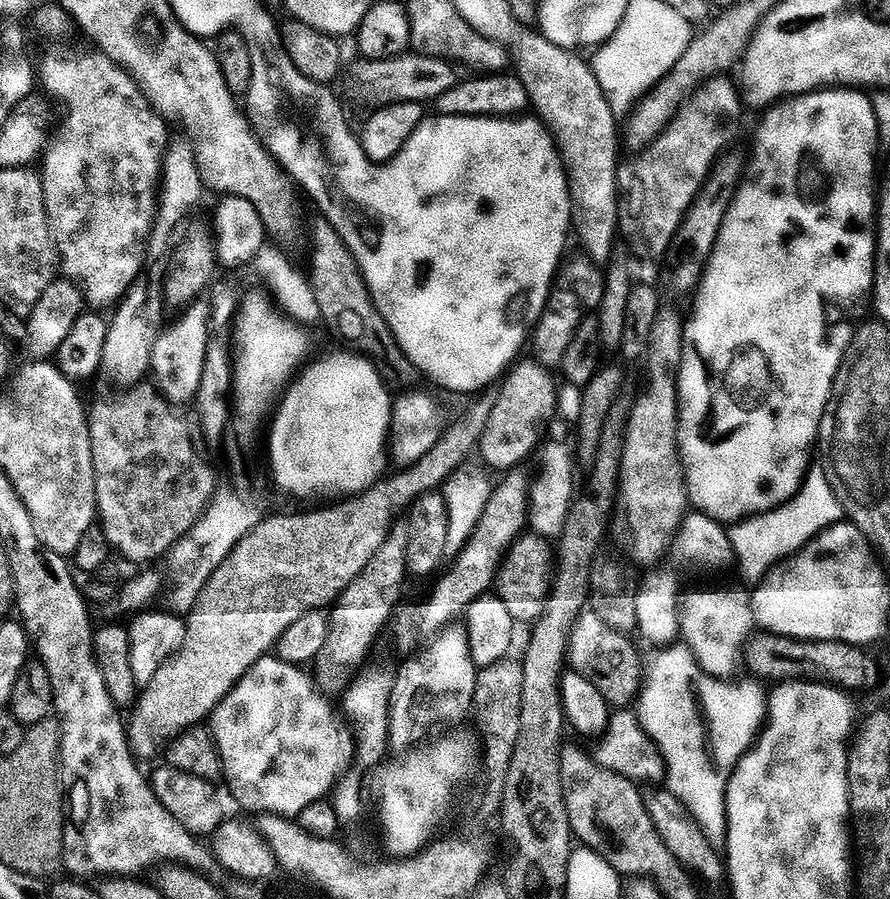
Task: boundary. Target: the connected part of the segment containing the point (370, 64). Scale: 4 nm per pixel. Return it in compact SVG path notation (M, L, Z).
M403 54L384 60L358 59L349 70L348 88L360 100L375 110L386 104L422 104L435 102L439 96L446 94L450 86L460 83L462 73L457 65L440 56L422 56Z

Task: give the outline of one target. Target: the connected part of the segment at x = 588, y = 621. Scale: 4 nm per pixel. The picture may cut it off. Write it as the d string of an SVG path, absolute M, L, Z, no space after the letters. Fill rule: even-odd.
M585 610L576 617L576 622L572 625L572 633L577 632L588 632L588 636L584 636L584 644L588 644L588 648L580 648L580 636L569 636L567 663L573 669L584 668L585 678L604 695L605 701L613 709L627 709L637 699L642 680L638 668L640 656L636 653L635 646L631 644L632 640L627 635L608 628L591 610ZM596 640L604 644L604 656L596 656L596 652L600 652L600 648L592 648Z

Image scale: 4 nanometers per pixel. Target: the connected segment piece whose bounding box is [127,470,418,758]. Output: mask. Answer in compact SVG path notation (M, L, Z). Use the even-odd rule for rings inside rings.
M407 470L388 479L381 479L366 492L333 503L336 504L333 508L320 508L305 516L300 512L293 516L265 515L256 528L242 537L195 597L195 607L186 620L182 651L165 662L149 684L143 685L142 695L131 709L132 720L130 716L127 730L133 756L143 757L144 748L152 752L160 740L172 742L187 730L203 725L250 668L275 649L294 622L313 610L326 609L327 604L335 605L343 597L350 582L370 566L370 558L386 542L394 523L392 512L417 499L418 493Z

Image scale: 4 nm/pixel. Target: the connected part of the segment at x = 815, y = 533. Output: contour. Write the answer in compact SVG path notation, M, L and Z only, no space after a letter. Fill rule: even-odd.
M813 467L805 475L800 491L787 504L781 504L771 512L752 514L731 525L735 563L740 563L740 572L746 579L763 581L763 576L772 567L775 569L781 562L795 556L800 549L809 547L827 528L841 523L844 519L844 507L834 494L823 468Z

